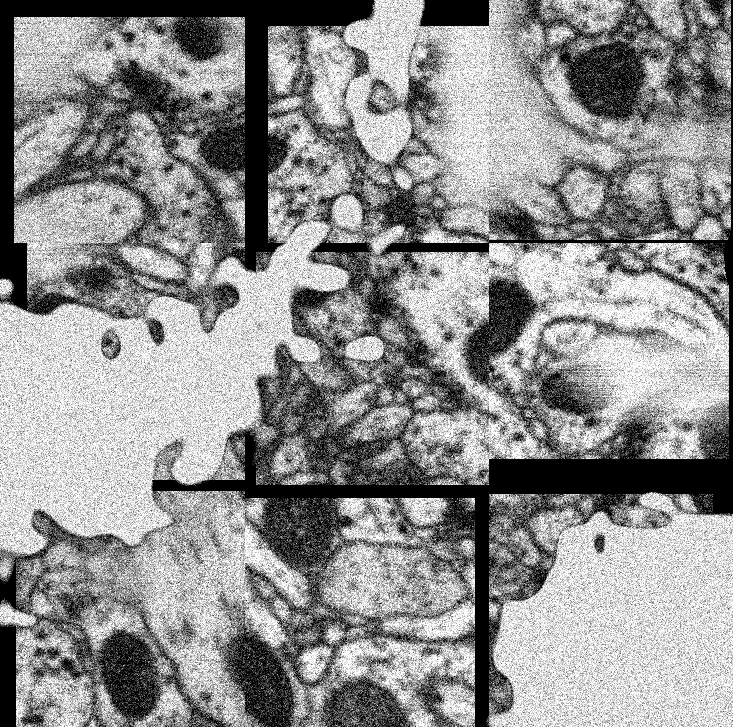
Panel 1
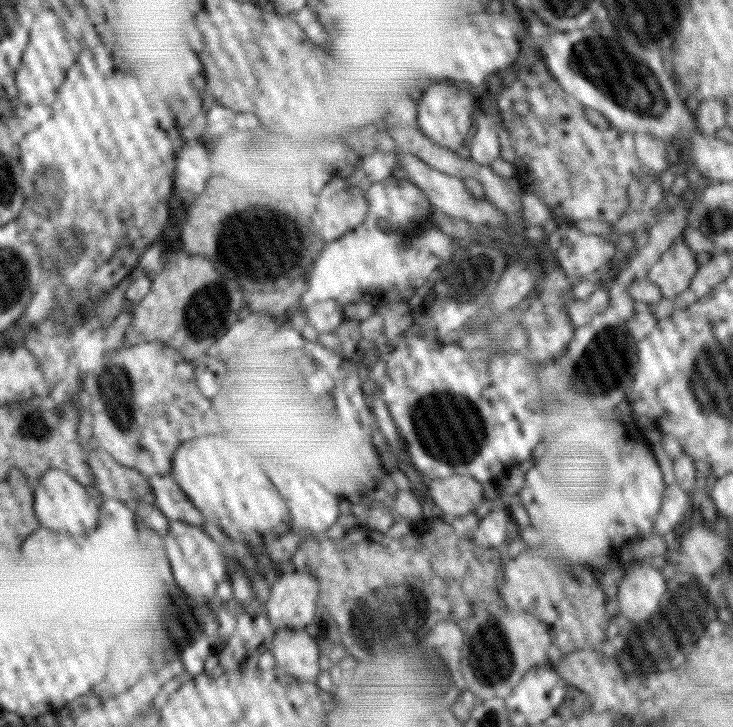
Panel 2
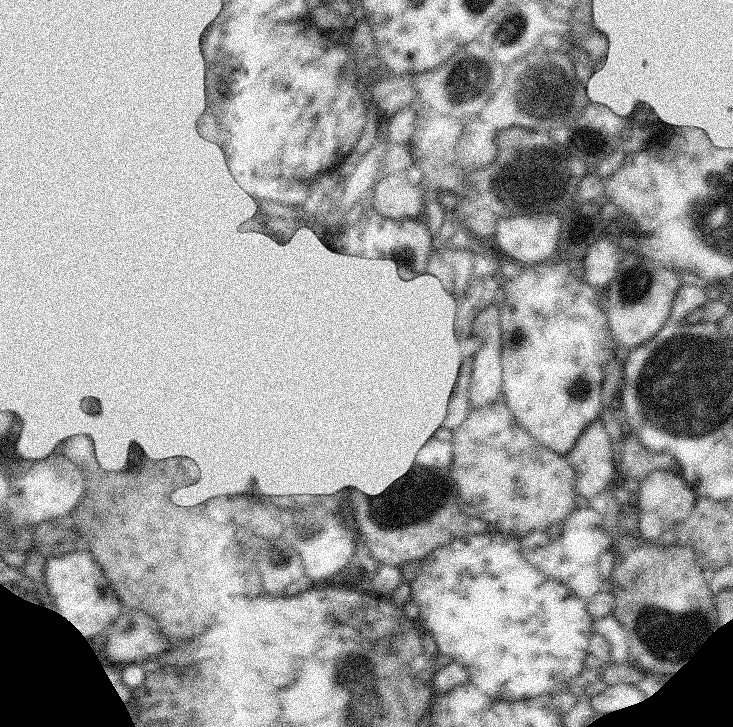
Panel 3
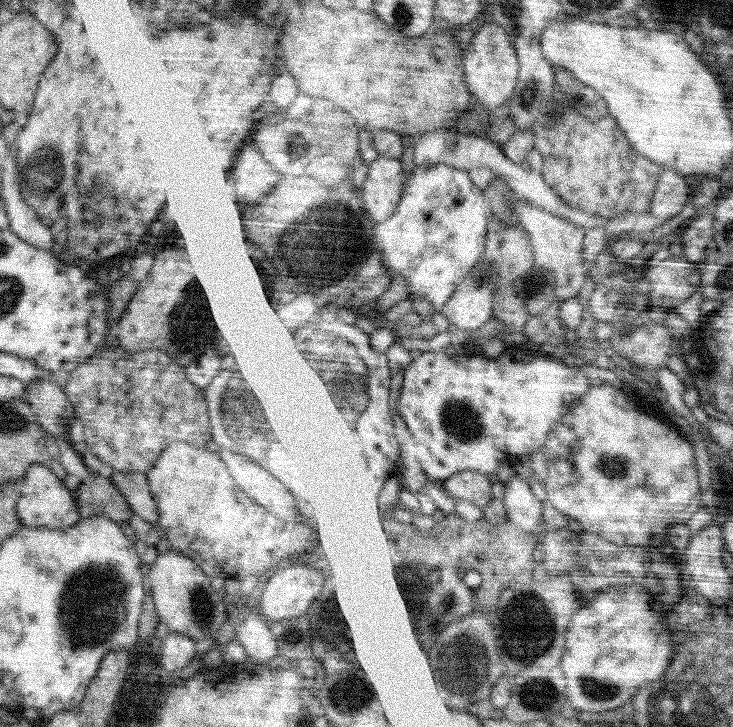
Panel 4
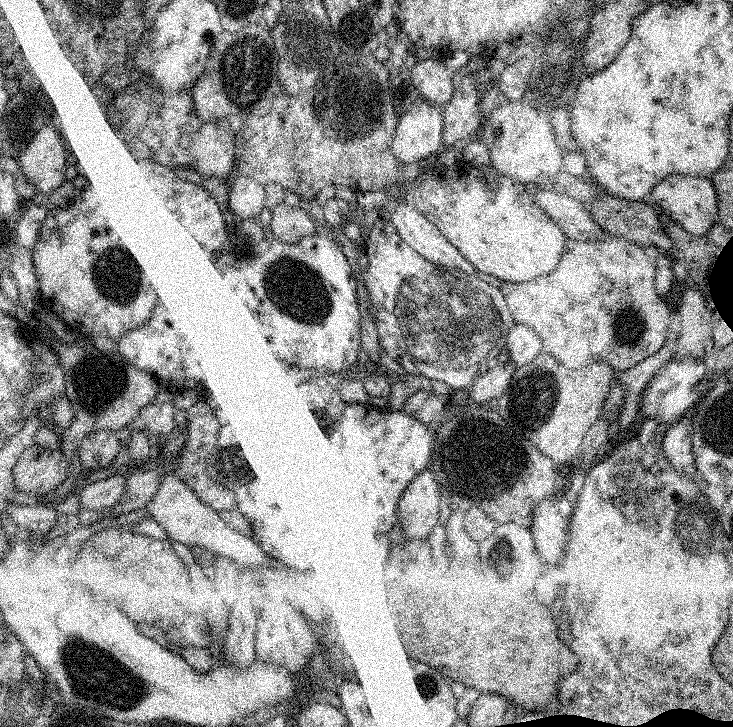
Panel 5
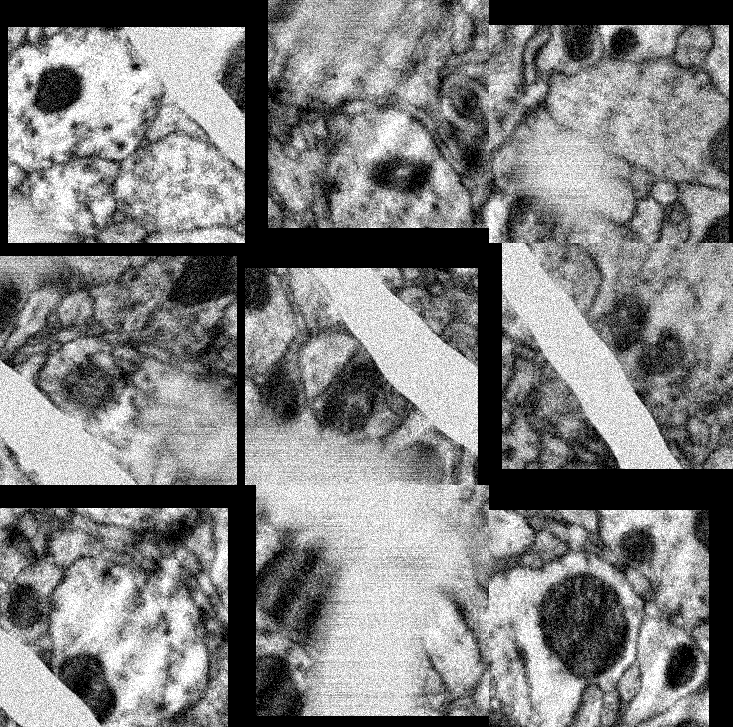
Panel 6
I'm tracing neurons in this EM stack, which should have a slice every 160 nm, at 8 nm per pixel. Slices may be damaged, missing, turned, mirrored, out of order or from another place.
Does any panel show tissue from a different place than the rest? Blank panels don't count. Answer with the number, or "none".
1

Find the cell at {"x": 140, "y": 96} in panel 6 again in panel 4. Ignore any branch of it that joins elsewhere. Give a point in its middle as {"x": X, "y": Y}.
{"x": 7, "y": 296}

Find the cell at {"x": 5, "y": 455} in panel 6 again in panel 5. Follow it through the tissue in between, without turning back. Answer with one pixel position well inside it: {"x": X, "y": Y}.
{"x": 429, "y": 243}

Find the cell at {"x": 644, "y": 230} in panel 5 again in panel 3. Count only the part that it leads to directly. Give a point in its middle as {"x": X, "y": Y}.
{"x": 638, "y": 461}

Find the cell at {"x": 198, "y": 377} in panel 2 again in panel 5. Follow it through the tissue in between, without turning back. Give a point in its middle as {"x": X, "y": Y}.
{"x": 522, "y": 343}

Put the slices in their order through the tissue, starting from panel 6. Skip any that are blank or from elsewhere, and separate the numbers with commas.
6, 3, 4, 5, 2

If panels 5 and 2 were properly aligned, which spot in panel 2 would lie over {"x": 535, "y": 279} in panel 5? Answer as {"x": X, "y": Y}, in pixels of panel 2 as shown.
{"x": 199, "y": 435}

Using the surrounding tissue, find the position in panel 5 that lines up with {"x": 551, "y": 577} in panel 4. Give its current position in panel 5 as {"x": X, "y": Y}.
{"x": 219, "y": 132}

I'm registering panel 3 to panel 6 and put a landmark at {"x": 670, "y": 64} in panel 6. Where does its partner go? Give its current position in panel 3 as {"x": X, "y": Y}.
{"x": 84, "y": 539}

